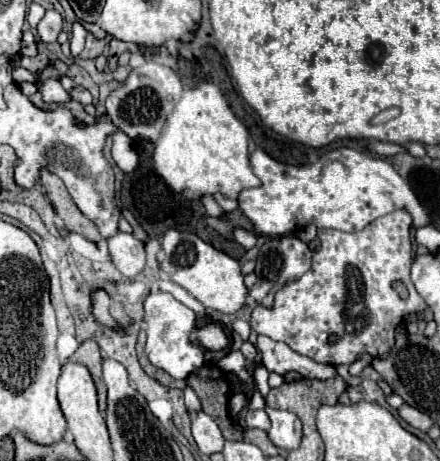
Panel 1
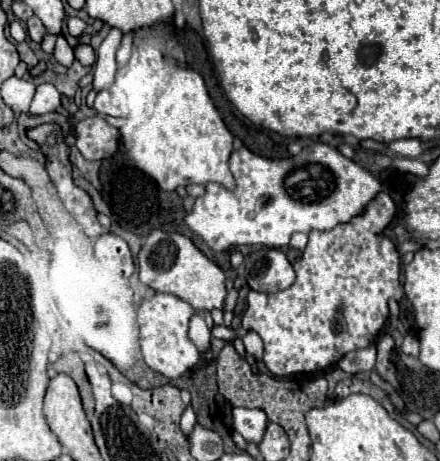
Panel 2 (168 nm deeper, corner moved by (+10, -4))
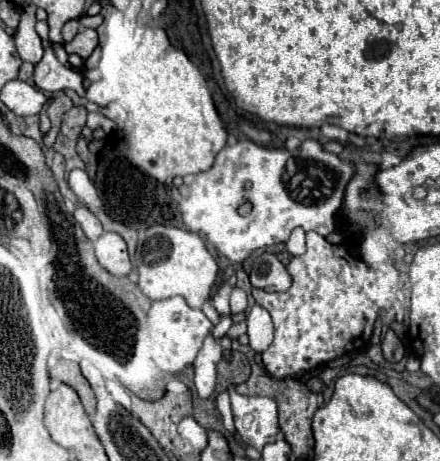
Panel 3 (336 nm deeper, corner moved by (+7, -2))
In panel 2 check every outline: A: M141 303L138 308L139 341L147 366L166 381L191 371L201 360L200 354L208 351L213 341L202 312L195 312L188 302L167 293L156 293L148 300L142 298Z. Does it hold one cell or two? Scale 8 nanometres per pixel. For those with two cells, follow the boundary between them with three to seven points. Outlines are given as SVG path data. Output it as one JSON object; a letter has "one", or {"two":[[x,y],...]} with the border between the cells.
{"A":{"two":[[196,312],[188,322],[188,337],[201,353]]}}

